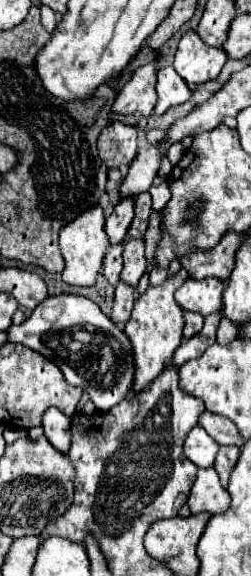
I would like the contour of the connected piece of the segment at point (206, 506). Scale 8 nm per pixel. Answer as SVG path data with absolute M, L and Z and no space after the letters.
M209 467L209 469L197 471L197 479L191 487L191 495L189 495L187 503L193 513L207 511L207 513L215 515L215 513L227 511L227 507L231 503L231 495L221 485L219 475L215 475L215 469Z

